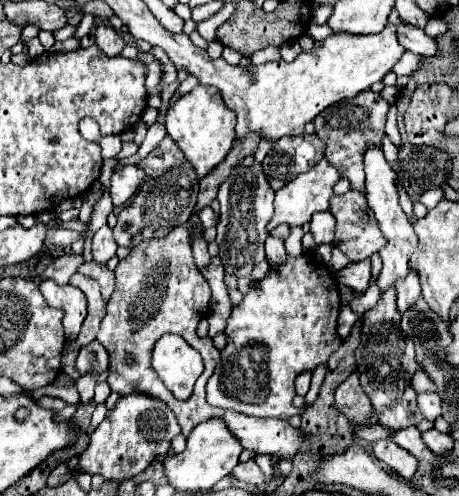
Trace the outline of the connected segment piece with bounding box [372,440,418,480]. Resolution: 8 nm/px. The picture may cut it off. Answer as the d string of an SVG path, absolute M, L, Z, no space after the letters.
M378 440L372 444L372 452L378 460L388 464L400 478L408 480L418 470L418 460L392 440Z

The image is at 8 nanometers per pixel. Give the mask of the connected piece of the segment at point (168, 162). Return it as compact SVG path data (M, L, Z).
M166 136L146 158L138 162L138 166L146 172L146 178L158 178L184 162L186 158L182 156L182 150L174 144L174 140L170 140L170 136Z

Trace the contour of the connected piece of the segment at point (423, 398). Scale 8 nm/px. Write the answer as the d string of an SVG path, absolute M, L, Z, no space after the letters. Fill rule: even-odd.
M424 392L418 394L418 408L424 414L426 420L436 422L436 418L442 416L442 406L440 406L440 396L436 392Z

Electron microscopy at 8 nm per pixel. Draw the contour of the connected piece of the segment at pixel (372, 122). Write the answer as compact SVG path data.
M362 92L354 96L354 100L342 100L334 104L334 108L326 108L326 112L320 112L314 118L314 128L318 138L326 144L326 160L334 164L340 172L342 178L350 180L352 190L358 190L366 194L364 188L364 166L362 166L362 156L368 146L380 146L384 138L384 124L386 124L386 114L388 114L390 104L376 92Z

